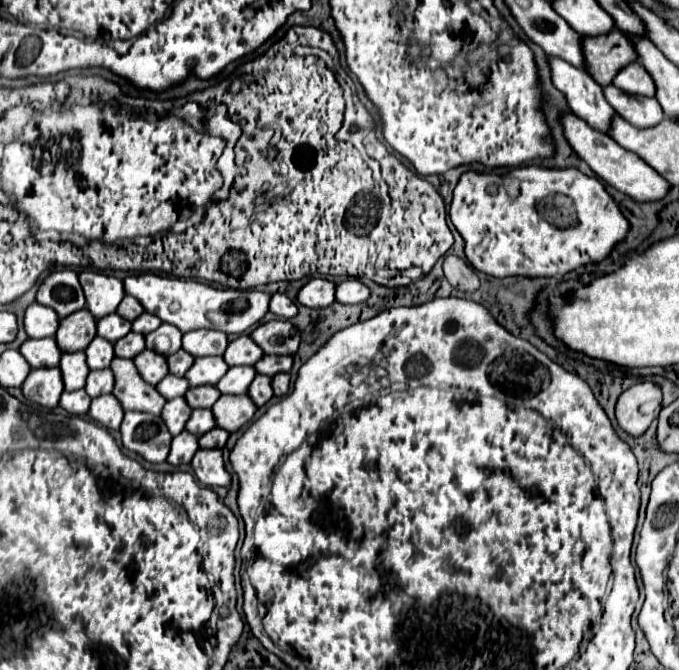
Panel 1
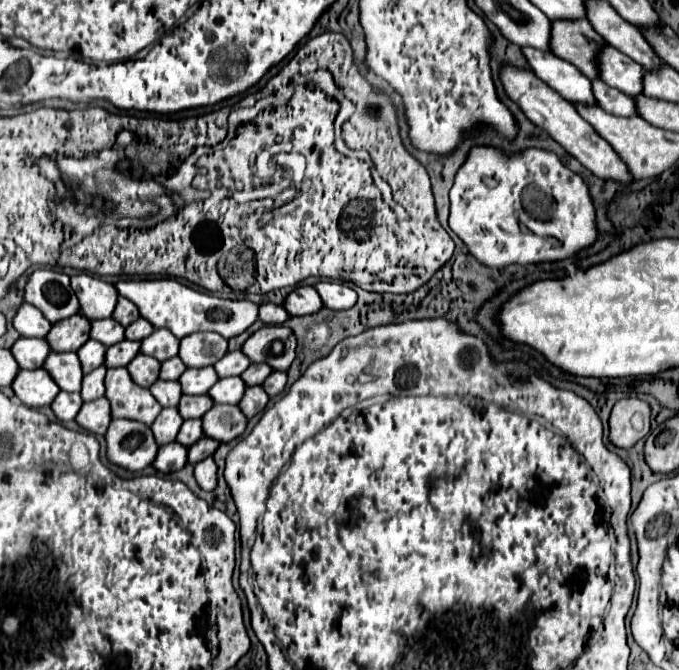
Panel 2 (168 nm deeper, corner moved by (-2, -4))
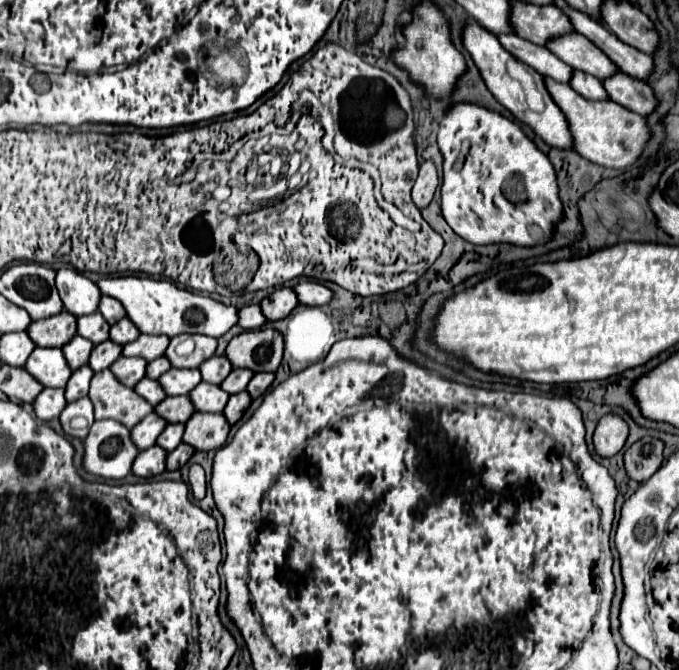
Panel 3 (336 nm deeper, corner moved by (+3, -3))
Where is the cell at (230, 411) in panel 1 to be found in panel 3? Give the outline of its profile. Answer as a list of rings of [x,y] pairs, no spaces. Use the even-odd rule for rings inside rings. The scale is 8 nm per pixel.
[[[194,412],[186,422],[184,442],[196,450],[214,450],[228,440],[230,424],[222,412]]]

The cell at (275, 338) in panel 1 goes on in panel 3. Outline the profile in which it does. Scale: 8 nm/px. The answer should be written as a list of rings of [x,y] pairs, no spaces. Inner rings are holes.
[[[272,328],[246,330],[230,340],[226,356],[234,368],[276,372],[282,360],[282,338]]]

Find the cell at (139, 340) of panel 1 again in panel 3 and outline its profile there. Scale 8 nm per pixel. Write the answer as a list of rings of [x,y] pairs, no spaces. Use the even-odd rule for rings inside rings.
[[[106,340],[106,342],[98,344],[98,346],[92,350],[88,366],[90,366],[94,372],[100,372],[100,370],[110,368],[110,364],[114,364],[120,356],[122,356],[122,346],[116,344],[116,342],[112,342],[112,340]]]

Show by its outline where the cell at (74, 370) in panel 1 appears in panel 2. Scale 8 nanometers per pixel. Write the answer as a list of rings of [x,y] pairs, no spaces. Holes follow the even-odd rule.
[[[49,351],[43,369],[51,375],[51,379],[59,385],[61,391],[79,391],[83,371],[77,353],[55,353]]]

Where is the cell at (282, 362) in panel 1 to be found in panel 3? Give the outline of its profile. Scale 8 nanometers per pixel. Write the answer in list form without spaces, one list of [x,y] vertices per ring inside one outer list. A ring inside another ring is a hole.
[[[234,368],[234,370],[230,372],[230,376],[228,376],[220,386],[222,386],[222,390],[226,390],[228,394],[238,394],[238,392],[246,390],[248,382],[252,380],[252,376],[254,376],[252,370],[246,370],[246,368]]]

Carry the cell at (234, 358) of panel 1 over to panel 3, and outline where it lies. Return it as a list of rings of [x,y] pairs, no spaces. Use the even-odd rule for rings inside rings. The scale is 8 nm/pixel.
[[[212,356],[206,362],[202,362],[200,372],[202,372],[204,382],[222,384],[224,378],[232,372],[232,364],[230,364],[230,360],[226,356]]]

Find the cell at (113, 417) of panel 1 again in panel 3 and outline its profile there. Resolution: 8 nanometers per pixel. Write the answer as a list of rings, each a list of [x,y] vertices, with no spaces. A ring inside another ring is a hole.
[[[80,398],[78,402],[70,402],[64,412],[60,414],[60,422],[62,422],[62,428],[68,436],[76,436],[76,438],[86,438],[88,432],[90,432],[90,424],[94,422],[94,404],[90,402],[90,398]],[[76,416],[84,416],[88,420],[88,426],[82,428],[82,430],[76,430],[70,426],[70,422],[76,418]]]

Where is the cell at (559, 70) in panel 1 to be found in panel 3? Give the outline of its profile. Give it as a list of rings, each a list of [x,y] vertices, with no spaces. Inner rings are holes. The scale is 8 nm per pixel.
[[[500,34],[498,40],[514,58],[528,64],[538,74],[548,76],[548,78],[552,78],[556,82],[562,82],[562,84],[570,82],[572,68],[568,64],[564,64],[560,58],[556,58],[548,48],[526,42],[526,40],[522,40],[514,34]]]

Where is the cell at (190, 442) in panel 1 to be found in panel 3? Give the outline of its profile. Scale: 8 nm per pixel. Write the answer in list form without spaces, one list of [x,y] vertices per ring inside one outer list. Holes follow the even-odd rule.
[[[152,446],[152,448],[138,454],[138,458],[132,466],[132,472],[142,478],[158,476],[166,470],[166,456],[168,456],[166,450],[162,450],[160,446]]]

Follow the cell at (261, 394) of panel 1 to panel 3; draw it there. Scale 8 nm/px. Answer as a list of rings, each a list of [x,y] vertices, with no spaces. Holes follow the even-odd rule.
[[[246,390],[244,392],[238,392],[238,394],[232,394],[230,396],[230,402],[226,404],[226,410],[224,410],[228,422],[230,424],[236,424],[242,418],[244,410],[250,406],[250,402],[252,402],[252,398],[250,398],[250,394]]]

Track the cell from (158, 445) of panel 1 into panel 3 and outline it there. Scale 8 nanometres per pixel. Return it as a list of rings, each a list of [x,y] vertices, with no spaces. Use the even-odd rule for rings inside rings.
[[[114,420],[94,422],[84,440],[84,468],[106,480],[122,480],[138,456],[130,430]]]

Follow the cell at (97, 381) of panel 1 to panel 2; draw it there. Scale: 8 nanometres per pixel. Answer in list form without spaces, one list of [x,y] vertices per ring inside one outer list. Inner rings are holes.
[[[97,367],[95,371],[87,373],[83,377],[83,387],[81,387],[81,399],[83,401],[93,401],[105,395],[105,367]]]

